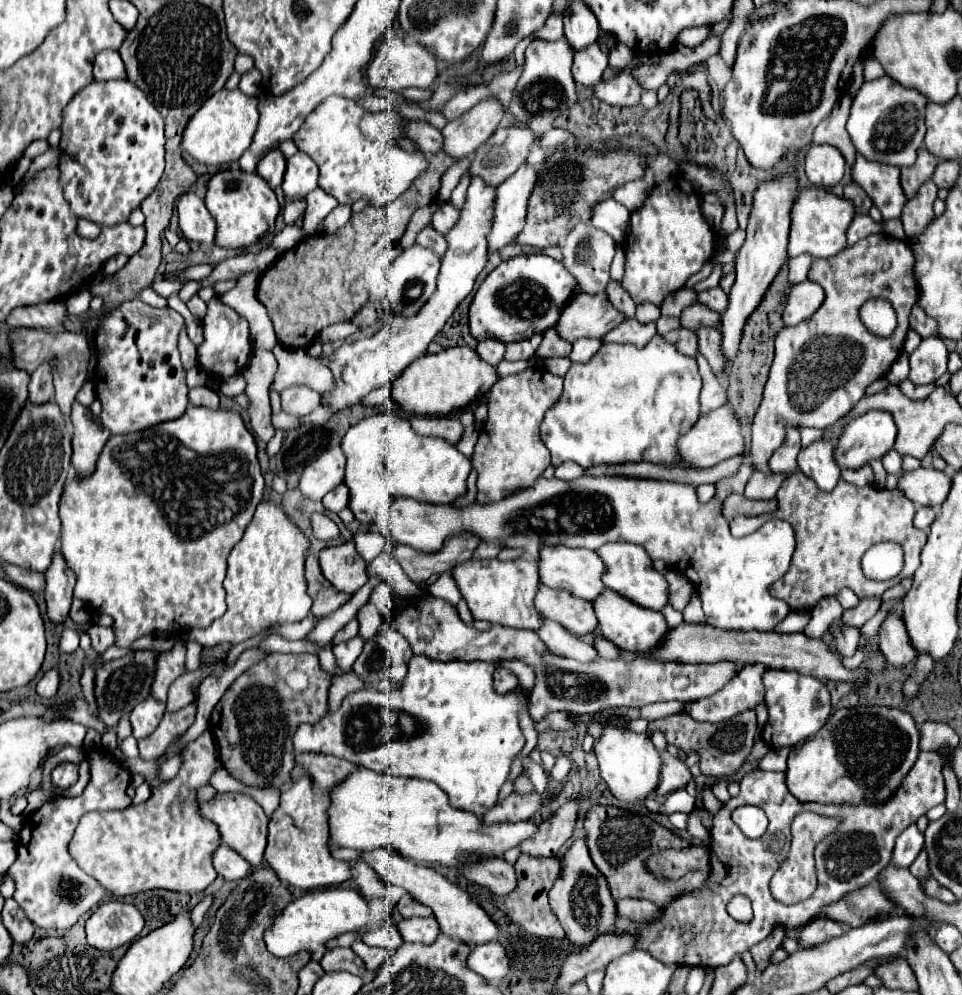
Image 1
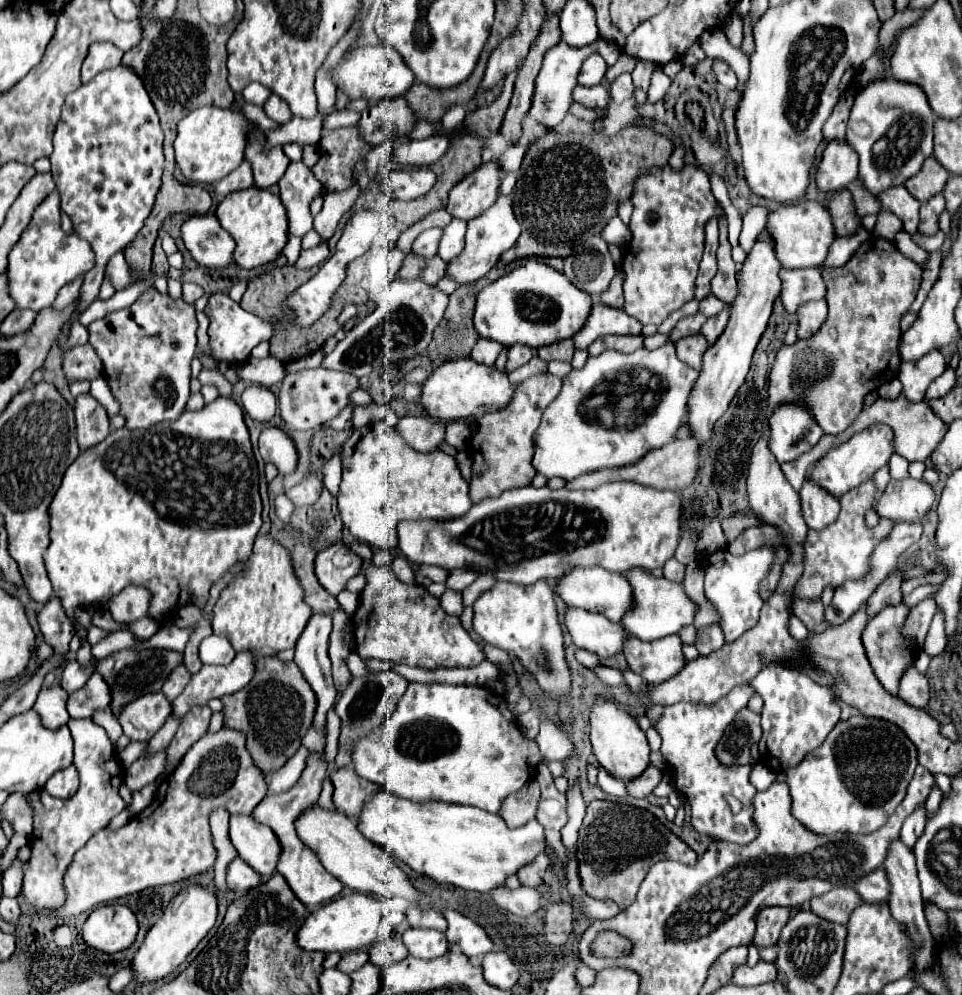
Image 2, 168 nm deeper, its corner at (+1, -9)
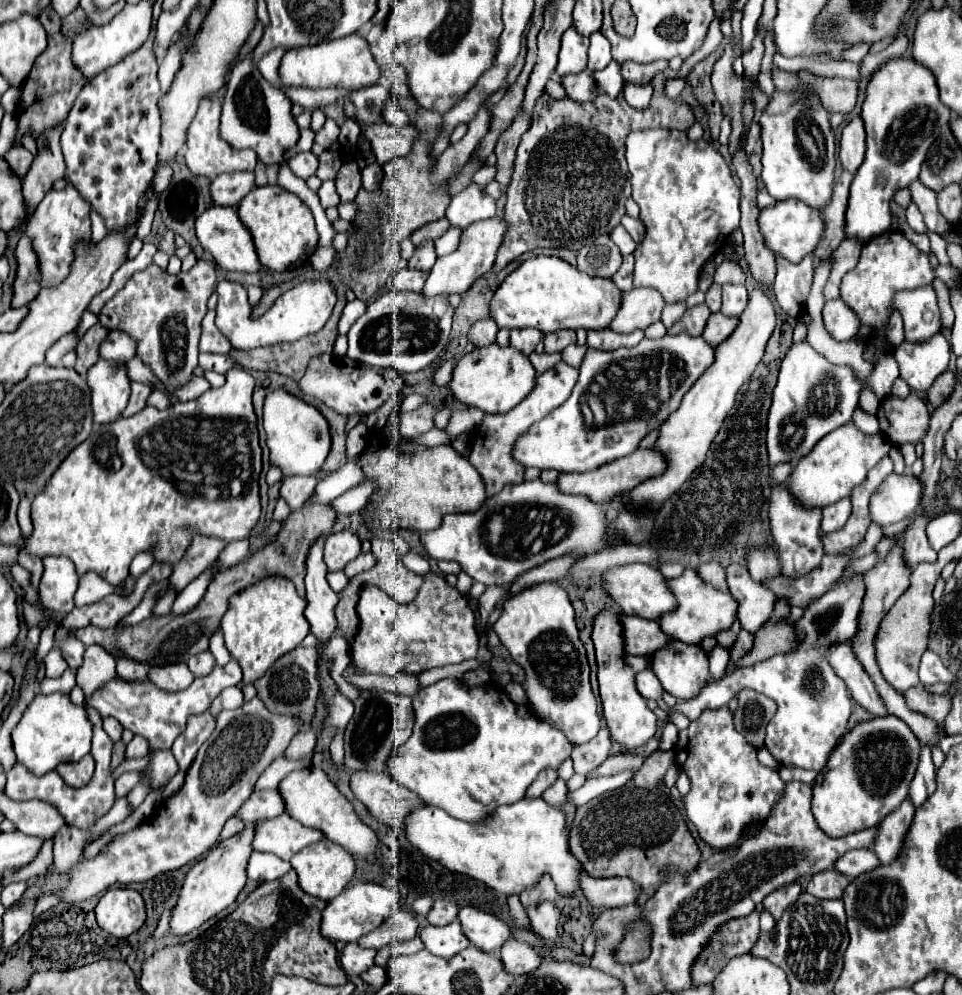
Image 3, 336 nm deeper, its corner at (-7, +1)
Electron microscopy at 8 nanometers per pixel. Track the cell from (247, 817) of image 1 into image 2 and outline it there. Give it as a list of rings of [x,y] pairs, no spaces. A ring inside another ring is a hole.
[[[246,814],[230,816],[230,840],[238,856],[258,870],[264,878],[270,878],[276,870],[280,844],[270,826],[256,822]]]

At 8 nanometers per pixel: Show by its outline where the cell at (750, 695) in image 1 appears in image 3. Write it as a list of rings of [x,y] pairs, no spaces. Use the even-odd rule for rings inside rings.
[[[724,706],[720,710],[706,710],[698,720],[690,722],[688,730],[678,734],[676,764],[690,776],[690,792],[682,796],[686,816],[698,838],[714,852],[736,848],[748,826],[762,824],[770,816],[770,808],[778,804],[786,782],[764,768],[756,758],[756,748],[746,744],[744,736],[736,732],[732,714]]]

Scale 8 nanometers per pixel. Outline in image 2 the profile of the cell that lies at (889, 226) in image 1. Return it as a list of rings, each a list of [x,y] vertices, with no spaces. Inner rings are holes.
[[[900,230],[896,236],[894,236],[894,244],[896,244],[896,248],[904,254],[904,256],[908,256],[908,258],[912,258],[916,264],[920,264],[922,266],[922,262],[926,262],[926,258],[928,258],[928,254],[924,252],[924,250],[920,250],[920,246],[912,240],[912,236],[908,234],[908,232],[904,232],[904,230]]]

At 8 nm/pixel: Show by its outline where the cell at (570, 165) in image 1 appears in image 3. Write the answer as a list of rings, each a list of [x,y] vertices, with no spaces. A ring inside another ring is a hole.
[[[654,84],[654,98],[648,108],[632,108],[624,102],[622,94],[616,98],[606,96],[600,92],[600,96],[592,102],[568,102],[564,100],[552,100],[548,94],[542,94],[538,98],[538,104],[534,108],[532,126],[522,136],[522,142],[518,146],[516,162],[514,162],[514,174],[508,188],[508,202],[506,202],[506,236],[502,240],[502,246],[496,256],[494,272],[500,272],[504,266],[508,266],[512,260],[516,260],[520,254],[534,250],[534,248],[568,248],[568,250],[580,250],[588,242],[594,240],[594,236],[610,234],[614,226],[620,224],[620,218],[624,216],[624,202],[630,198],[630,172],[624,158],[624,142],[626,136],[632,130],[638,128],[674,128],[674,130],[688,130],[694,124],[694,112],[686,102],[670,100],[664,94],[662,84]],[[630,122],[630,124],[626,124]],[[620,126],[630,126],[628,130],[622,130]]]

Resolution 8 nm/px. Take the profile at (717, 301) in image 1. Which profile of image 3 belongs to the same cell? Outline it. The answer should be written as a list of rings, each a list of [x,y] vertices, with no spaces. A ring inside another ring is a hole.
[[[712,284],[710,290],[706,292],[706,306],[712,312],[720,312],[722,308],[722,286],[720,284]]]

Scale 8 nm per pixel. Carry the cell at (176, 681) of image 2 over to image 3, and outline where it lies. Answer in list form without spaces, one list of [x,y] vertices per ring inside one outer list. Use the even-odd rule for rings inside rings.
[[[200,652],[200,654],[188,658],[188,666],[190,666],[190,670],[192,670],[192,674],[196,678],[198,676],[206,676],[214,668],[214,656],[210,652]]]

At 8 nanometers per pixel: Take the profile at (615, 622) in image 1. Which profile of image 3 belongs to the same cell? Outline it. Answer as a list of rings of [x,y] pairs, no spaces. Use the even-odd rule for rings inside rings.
[[[672,640],[664,650],[652,656],[652,672],[668,694],[690,700],[698,696],[708,680],[708,656],[700,646]]]

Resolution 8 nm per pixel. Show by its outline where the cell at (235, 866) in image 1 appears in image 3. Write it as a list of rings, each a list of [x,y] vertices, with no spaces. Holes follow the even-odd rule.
[[[252,852],[250,862],[248,862],[248,878],[256,882],[266,882],[266,880],[278,880],[290,870],[290,862],[274,856],[274,854],[264,854],[264,852]]]

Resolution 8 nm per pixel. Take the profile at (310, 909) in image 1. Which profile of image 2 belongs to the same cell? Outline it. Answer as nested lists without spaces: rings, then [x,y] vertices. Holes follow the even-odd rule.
[[[354,892],[342,898],[336,898],[318,910],[310,912],[310,916],[304,920],[302,928],[296,934],[296,946],[302,950],[320,950],[320,952],[352,952],[372,946],[376,940],[376,930],[380,922],[380,904],[372,896]]]

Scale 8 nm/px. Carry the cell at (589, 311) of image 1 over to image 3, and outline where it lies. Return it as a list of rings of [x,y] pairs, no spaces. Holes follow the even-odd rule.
[[[634,288],[622,294],[622,306],[610,324],[614,332],[644,330],[660,320],[666,302],[654,288]]]

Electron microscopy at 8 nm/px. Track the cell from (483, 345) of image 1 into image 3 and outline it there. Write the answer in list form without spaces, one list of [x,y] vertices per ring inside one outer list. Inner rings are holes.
[[[486,318],[486,320],[478,320],[478,324],[474,324],[474,328],[470,328],[468,332],[468,340],[482,348],[486,344],[492,344],[496,340],[496,332],[498,332],[498,326],[492,318]]]

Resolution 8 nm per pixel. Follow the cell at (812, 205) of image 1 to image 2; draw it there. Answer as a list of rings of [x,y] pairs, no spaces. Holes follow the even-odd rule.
[[[814,200],[782,206],[774,212],[770,212],[766,228],[768,228],[770,236],[774,238],[776,258],[780,260],[780,264],[784,268],[820,266],[826,260],[830,244],[836,240],[830,212],[820,202],[814,202]]]

